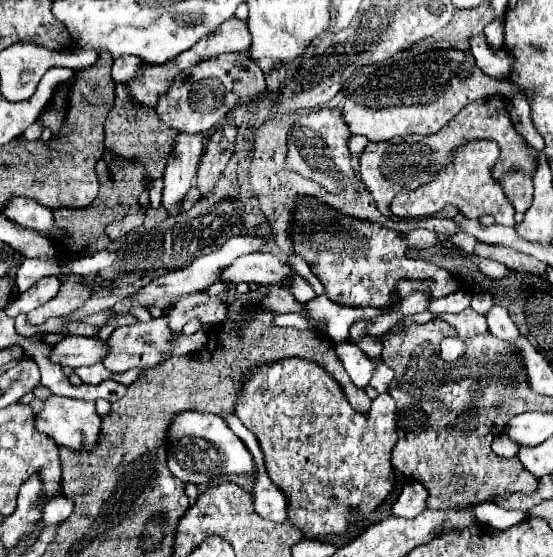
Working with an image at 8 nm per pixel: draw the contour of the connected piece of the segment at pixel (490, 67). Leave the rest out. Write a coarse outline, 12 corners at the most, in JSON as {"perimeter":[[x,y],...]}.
{"perimeter":[[484,33],[470,39],[476,65],[494,79],[512,73],[508,47],[492,49]]}

